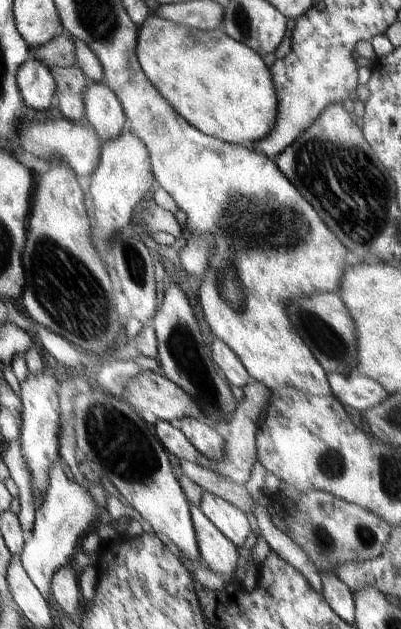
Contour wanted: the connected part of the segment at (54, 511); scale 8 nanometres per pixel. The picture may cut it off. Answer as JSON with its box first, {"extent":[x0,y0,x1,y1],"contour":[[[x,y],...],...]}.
{"extent":[18,458,102,602],"contour":[[[56,458],[55,459],[55,464],[53,464],[53,466],[51,466],[51,468],[49,468],[49,472],[48,472],[48,488],[47,488],[47,492],[44,498],[43,503],[41,504],[41,506],[38,506],[36,508],[36,514],[35,514],[35,524],[33,524],[33,530],[31,530],[30,533],[26,533],[24,535],[24,547],[23,550],[21,552],[21,554],[18,556],[21,559],[23,568],[25,569],[25,572],[27,573],[27,576],[29,576],[29,578],[31,579],[31,582],[33,582],[33,584],[35,584],[35,586],[37,587],[37,590],[39,590],[39,592],[41,592],[41,594],[43,595],[43,598],[49,602],[49,600],[51,600],[51,578],[53,576],[53,574],[55,574],[55,572],[57,572],[57,570],[59,570],[59,568],[63,567],[63,566],[68,566],[71,562],[72,562],[72,557],[74,556],[75,552],[79,549],[79,544],[81,539],[83,538],[83,536],[81,535],[82,532],[85,532],[85,530],[87,530],[87,528],[89,528],[89,525],[96,520],[97,517],[100,516],[100,514],[102,513],[102,508],[99,508],[97,506],[97,503],[95,502],[95,500],[93,500],[93,497],[91,496],[91,494],[89,494],[89,492],[87,490],[85,490],[79,483],[73,483],[71,482],[71,480],[69,480],[69,478],[67,478],[67,476],[65,475],[65,466],[63,466],[63,462],[61,462],[61,458]]]}

